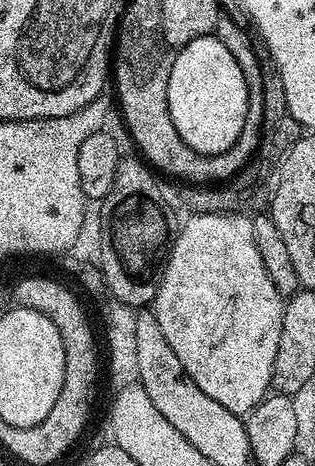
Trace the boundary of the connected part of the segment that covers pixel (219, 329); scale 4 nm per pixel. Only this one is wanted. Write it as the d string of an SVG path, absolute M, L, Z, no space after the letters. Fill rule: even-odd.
M233 213L190 218L171 245L171 254L167 257L153 302L161 335L165 335L169 347L173 347L173 355L181 359L181 367L185 367L189 379L193 379L209 399L217 399L221 407L229 407L229 411L240 415L252 413L269 396L281 343L285 304L284 294L277 291L261 261L251 222L250 216Z

